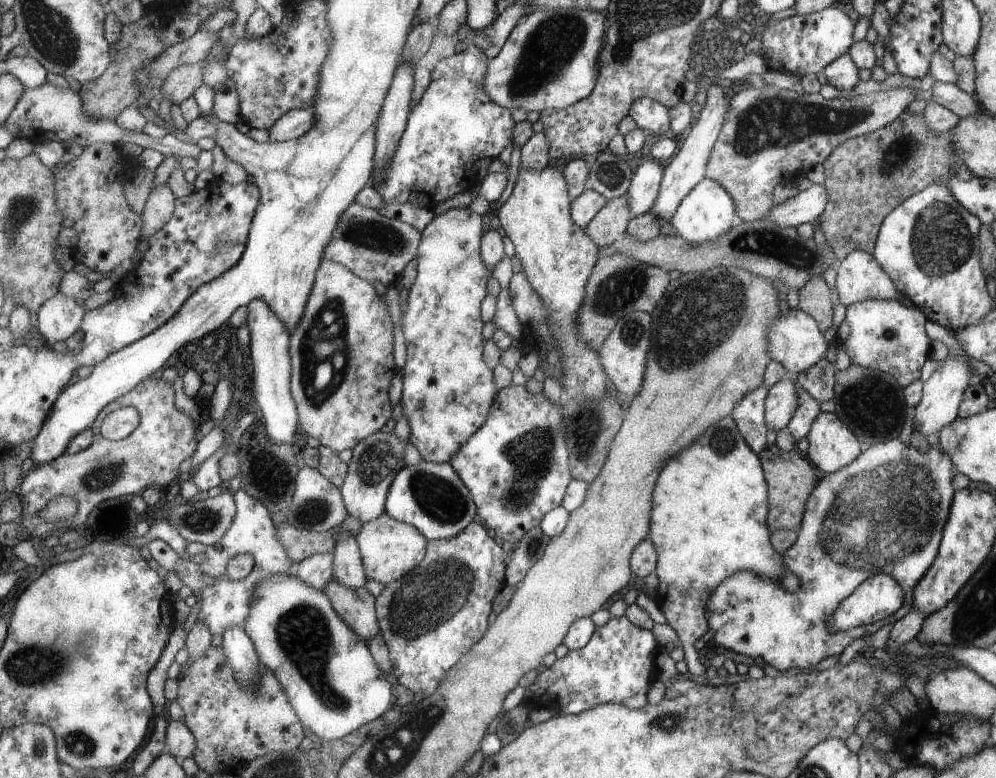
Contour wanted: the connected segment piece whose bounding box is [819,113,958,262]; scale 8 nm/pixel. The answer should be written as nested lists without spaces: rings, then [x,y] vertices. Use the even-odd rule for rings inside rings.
[[[902,113],[889,125],[851,138],[844,145],[837,146],[823,162],[825,168],[824,185],[828,191],[829,199],[824,212],[819,216],[820,226],[837,262],[844,260],[856,249],[873,254],[877,237],[880,236],[881,226],[884,224],[885,218],[897,206],[938,179],[944,179],[946,182],[954,179],[951,164],[956,163],[958,158],[957,154],[954,155],[949,132],[947,131],[937,138],[932,130],[928,130],[924,119],[921,113]]]

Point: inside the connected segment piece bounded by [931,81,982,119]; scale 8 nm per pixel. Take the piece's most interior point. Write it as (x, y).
(948, 95)

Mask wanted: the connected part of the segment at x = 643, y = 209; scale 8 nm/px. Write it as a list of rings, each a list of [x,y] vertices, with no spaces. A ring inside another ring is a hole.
[[[648,160],[637,166],[631,185],[624,196],[630,205],[630,218],[648,213],[658,196],[664,168],[659,160]]]

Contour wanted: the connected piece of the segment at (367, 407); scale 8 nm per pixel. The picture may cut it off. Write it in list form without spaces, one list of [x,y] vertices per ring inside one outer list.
[[[322,259],[313,282],[300,324],[291,332],[291,393],[297,406],[299,427],[307,436],[334,452],[352,450],[359,440],[384,427],[392,416],[388,388],[394,374],[394,324],[388,310],[378,300],[374,286],[354,274],[347,266],[332,259]]]

